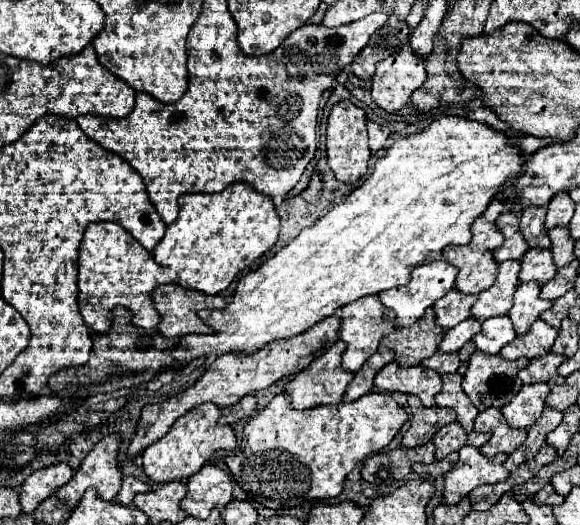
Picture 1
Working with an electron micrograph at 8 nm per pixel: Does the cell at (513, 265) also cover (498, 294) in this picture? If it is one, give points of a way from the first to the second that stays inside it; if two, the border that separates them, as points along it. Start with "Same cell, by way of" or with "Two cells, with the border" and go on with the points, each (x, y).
Same cell, by way of (502, 295)

